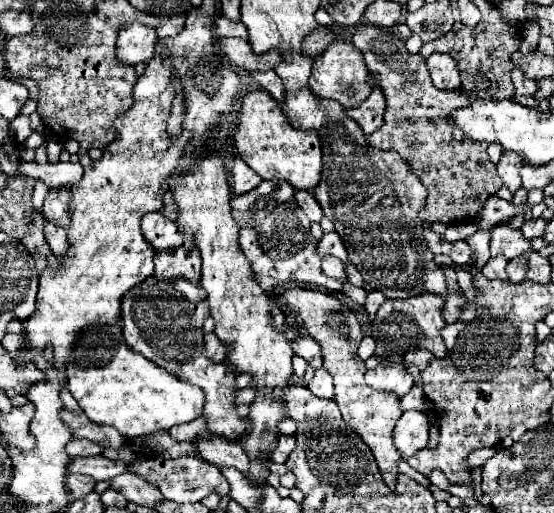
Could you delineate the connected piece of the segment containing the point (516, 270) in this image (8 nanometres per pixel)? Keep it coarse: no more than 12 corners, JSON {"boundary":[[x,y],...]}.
{"boundary":[[509,260],[507,276],[511,282],[527,280],[527,260]]}

